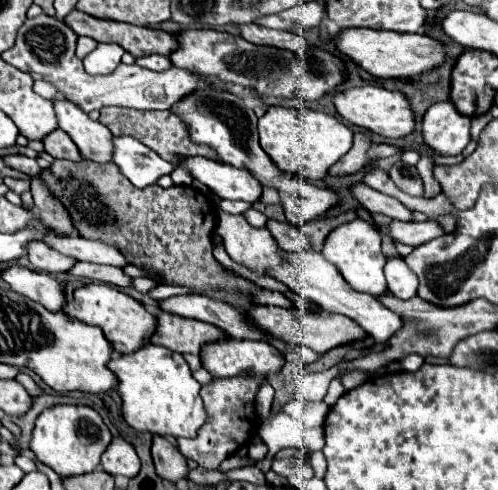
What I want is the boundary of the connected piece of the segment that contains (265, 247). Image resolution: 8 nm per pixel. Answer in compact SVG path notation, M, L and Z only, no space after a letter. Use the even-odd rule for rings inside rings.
M220 209L217 218L215 232L224 238L224 248L232 260L258 274L266 274L266 268L280 264L280 248L268 228L252 228L244 216L234 216Z

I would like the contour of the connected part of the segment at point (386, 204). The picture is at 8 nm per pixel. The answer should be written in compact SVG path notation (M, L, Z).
M354 184L352 186L354 196L358 198L358 202L372 214L384 214L392 220L402 220L402 222L412 222L412 210L408 210L402 202L398 202L392 196L386 196L366 184Z

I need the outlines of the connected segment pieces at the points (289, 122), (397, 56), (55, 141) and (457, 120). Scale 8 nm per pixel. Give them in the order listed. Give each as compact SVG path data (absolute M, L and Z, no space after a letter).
M270 106L258 120L258 130L262 150L280 170L300 174L310 180L322 180L330 166L352 148L352 130L346 128L338 118L314 110Z
M346 28L334 36L334 44L342 54L346 54L352 62L356 62L362 70L370 72L376 78L394 78L394 80L412 78L440 66L446 60L444 46L426 34L398 34L398 32L380 32L364 28Z
M58 128L58 132L52 132L52 136L48 136L48 140L44 140L44 148L54 158L64 158L64 160L72 160L72 162L80 162L82 160L76 144L60 128Z
M452 102L432 104L422 118L422 138L436 154L458 156L470 142L470 118L456 112Z

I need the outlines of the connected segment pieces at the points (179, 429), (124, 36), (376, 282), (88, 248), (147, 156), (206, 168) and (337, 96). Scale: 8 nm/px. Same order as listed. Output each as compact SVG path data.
M146 344L132 354L114 356L108 368L118 380L118 392L122 398L122 418L128 426L140 432L192 438L206 420L204 404L200 400L200 384L192 378L192 372L182 354L174 354L164 346Z
M72 10L64 22L76 32L76 36L88 36L96 42L114 42L130 52L134 58L148 54L170 54L176 48L172 34L162 30L152 30L144 26L134 26L126 22L96 20L94 16L84 16L80 10Z
M356 218L352 222L338 226L336 230L332 230L328 234L324 248L322 248L322 256L338 268L338 272L344 276L344 280L354 290L370 294L370 296L382 296L388 292L388 288L386 288L386 280L384 280L386 258L380 250L380 242L382 242L382 238L380 238L376 226L366 220Z
M52 236L52 240L46 240L46 244L56 248L58 252L64 252L82 262L110 264L110 266L118 266L118 268L124 268L130 264L128 258L116 246L104 244L98 240L86 240L82 236L68 236L64 240L60 240L58 236Z
M116 136L114 142L114 164L136 188L152 186L158 178L172 174L174 164L162 160L152 148L148 148L140 140Z
M196 156L192 160L184 160L184 164L180 166L186 168L196 180L206 184L220 198L244 200L254 204L262 196L262 184L252 178L250 172L236 170L230 164Z
M368 84L368 86L360 86L360 88L336 90L332 94L332 104L334 104L336 112L350 124L366 128L384 138L404 138L414 130L414 116L412 116L410 104L402 92L390 92L382 86Z

